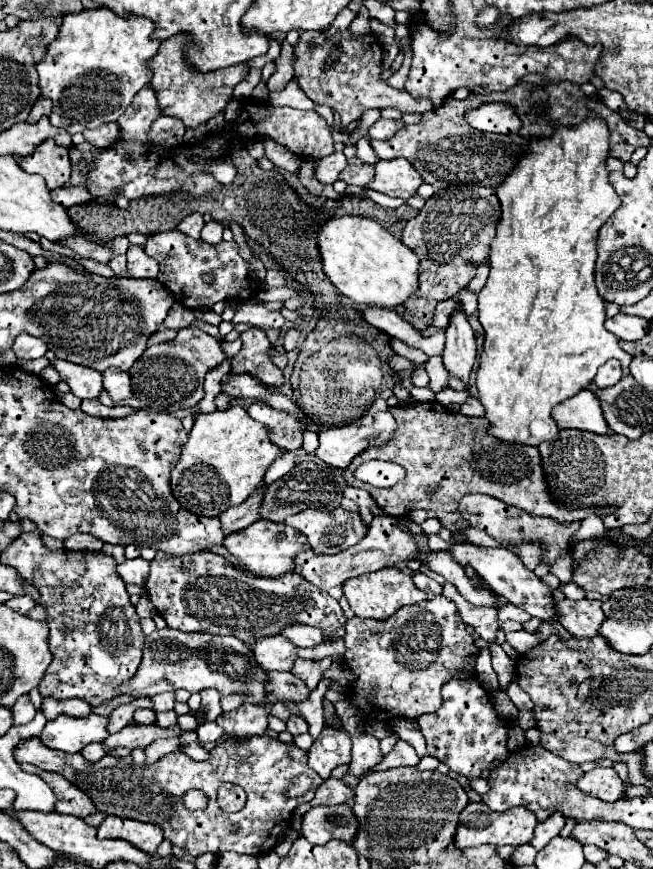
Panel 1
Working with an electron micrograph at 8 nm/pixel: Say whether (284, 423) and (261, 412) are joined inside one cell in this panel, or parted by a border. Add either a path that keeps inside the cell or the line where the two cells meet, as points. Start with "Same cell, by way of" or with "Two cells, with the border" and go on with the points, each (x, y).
Same cell, by way of (274, 419)

